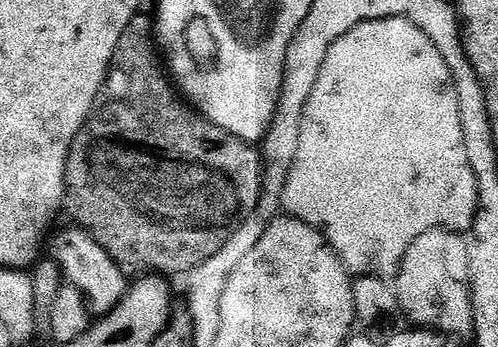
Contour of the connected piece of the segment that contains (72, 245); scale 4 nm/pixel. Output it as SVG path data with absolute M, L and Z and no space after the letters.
M70 227L55 237L51 245L50 256L53 258L66 284L79 290L87 302L90 312L95 315L106 315L119 305L129 288L128 278L117 262L91 238L84 229Z

